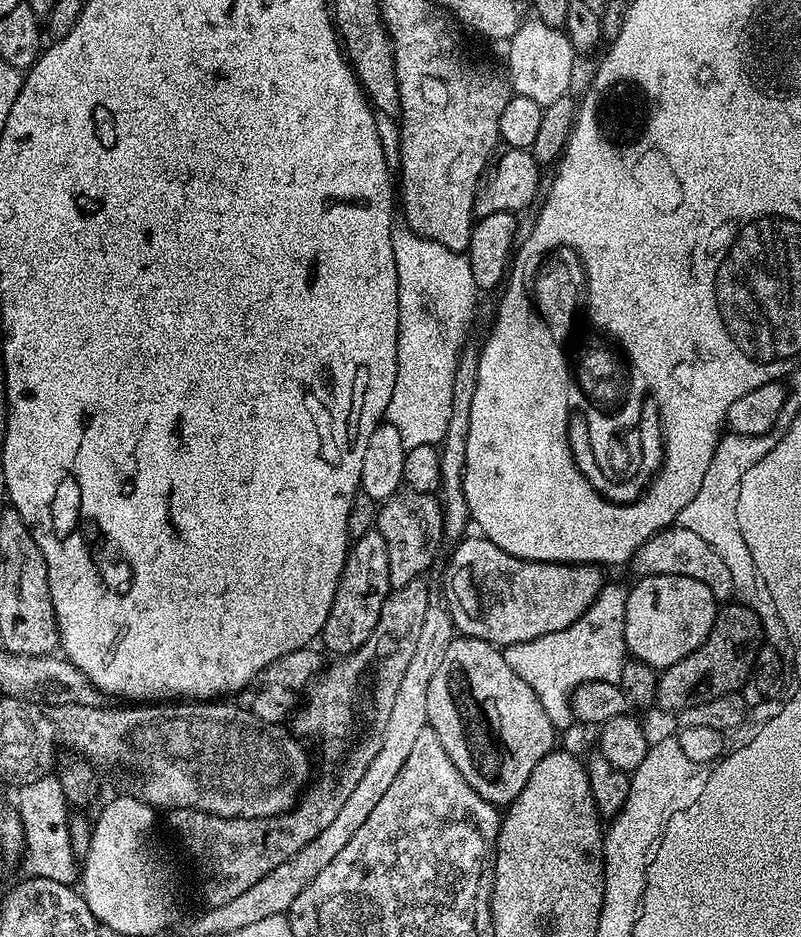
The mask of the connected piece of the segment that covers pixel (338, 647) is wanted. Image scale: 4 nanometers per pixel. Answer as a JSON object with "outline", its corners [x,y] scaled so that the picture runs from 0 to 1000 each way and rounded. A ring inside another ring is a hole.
{"outline":[[[468,566],[452,570],[452,574],[443,576],[434,587],[422,630],[404,665],[402,684],[406,689],[414,696],[424,696],[419,698],[447,694],[462,681],[462,677],[467,677],[467,668],[488,631],[487,594],[482,592],[482,577]]]}

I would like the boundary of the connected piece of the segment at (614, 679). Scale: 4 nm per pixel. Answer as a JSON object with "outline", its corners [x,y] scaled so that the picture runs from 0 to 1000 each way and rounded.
{"outline":[[[755,622],[743,642],[729,652],[727,660],[722,660],[722,664],[707,668],[707,672],[642,688],[642,712],[647,724],[652,724],[667,741],[672,741],[672,749],[677,749],[677,758],[682,758],[682,762],[699,766],[703,760],[708,761],[714,739],[732,728],[774,729],[782,703],[779,665],[783,637],[780,624]]]}

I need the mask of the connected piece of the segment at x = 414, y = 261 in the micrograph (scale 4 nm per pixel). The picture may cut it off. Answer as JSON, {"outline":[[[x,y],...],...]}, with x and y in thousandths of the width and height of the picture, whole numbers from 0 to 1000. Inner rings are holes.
{"outline":[[[503,237],[489,240],[489,261],[492,284],[497,288],[497,382],[492,420],[487,420],[482,448],[497,459],[506,479],[548,475],[557,463],[557,455],[562,455],[567,395],[572,391],[574,372],[582,366],[579,358],[584,354],[584,345],[594,333],[597,308],[581,270],[566,269],[547,258],[521,252],[518,245]]]}

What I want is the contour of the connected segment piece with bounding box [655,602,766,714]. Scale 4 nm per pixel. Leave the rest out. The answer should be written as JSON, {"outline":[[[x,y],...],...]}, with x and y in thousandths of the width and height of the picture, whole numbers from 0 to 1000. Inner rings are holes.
{"outline":[[[923,642],[905,644],[895,652],[881,685],[823,718],[818,750],[839,762],[848,762],[854,756],[886,749],[901,741],[924,739],[934,727],[946,694],[955,683],[954,669],[941,651]]]}

